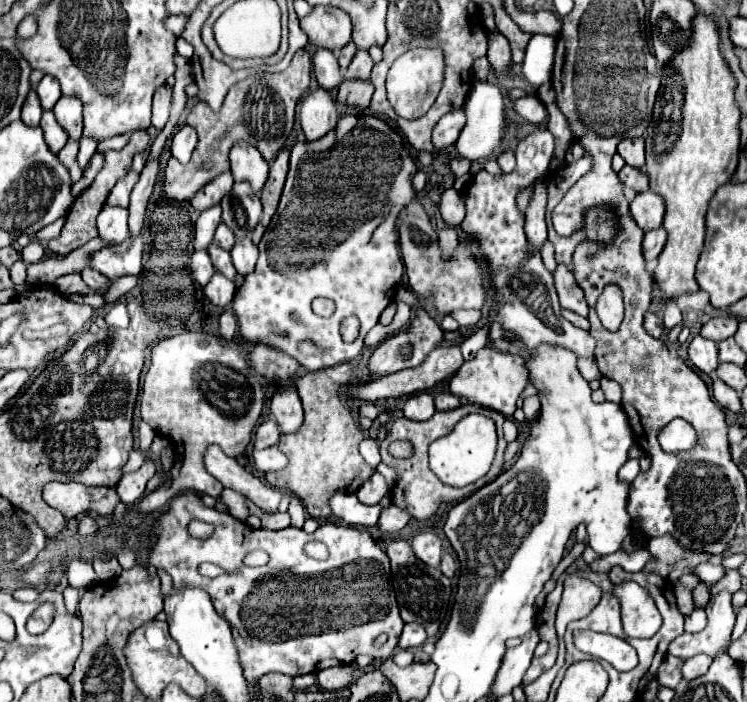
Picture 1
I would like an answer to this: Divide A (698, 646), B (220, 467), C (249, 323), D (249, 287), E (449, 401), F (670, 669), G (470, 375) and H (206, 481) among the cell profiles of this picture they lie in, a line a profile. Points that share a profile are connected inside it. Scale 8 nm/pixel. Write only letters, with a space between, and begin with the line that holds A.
A
B
C D
E
F
G
H

